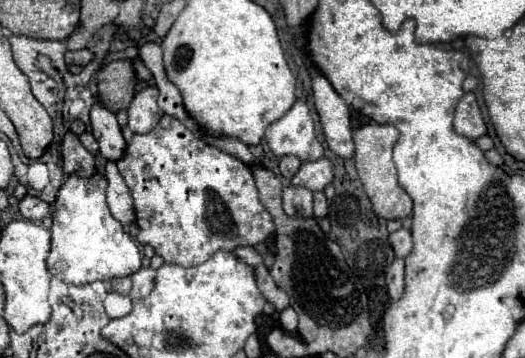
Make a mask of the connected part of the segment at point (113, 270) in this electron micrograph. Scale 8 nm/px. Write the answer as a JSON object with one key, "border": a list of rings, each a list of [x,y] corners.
{"border":[[[95,173],[89,179],[69,175],[51,207],[53,225],[47,269],[53,277],[65,283],[87,285],[97,279],[127,277],[141,269],[139,247],[123,231],[121,223],[109,213],[105,203],[105,187],[107,179],[101,173]]]}

